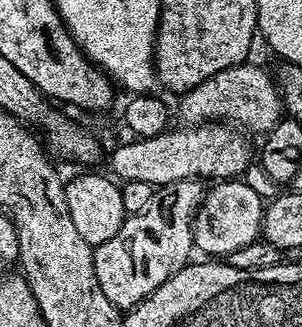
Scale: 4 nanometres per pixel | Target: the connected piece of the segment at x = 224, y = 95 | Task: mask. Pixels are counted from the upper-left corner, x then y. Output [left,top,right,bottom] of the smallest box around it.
[178,64,284,135]

